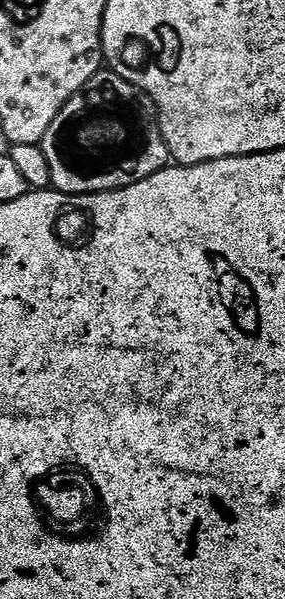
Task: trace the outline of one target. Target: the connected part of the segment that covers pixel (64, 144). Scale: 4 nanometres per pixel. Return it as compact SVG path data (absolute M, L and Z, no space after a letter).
M109 69L99 71L89 89L66 102L40 146L48 157L48 169L52 169L51 188L79 197L136 185L171 162L153 101Z

